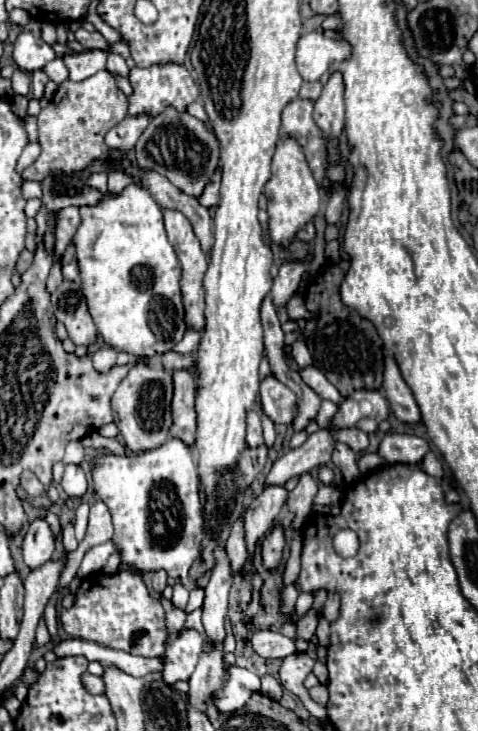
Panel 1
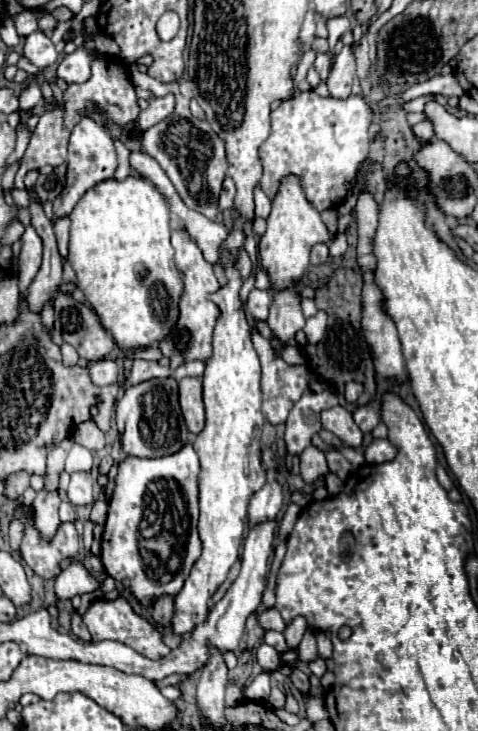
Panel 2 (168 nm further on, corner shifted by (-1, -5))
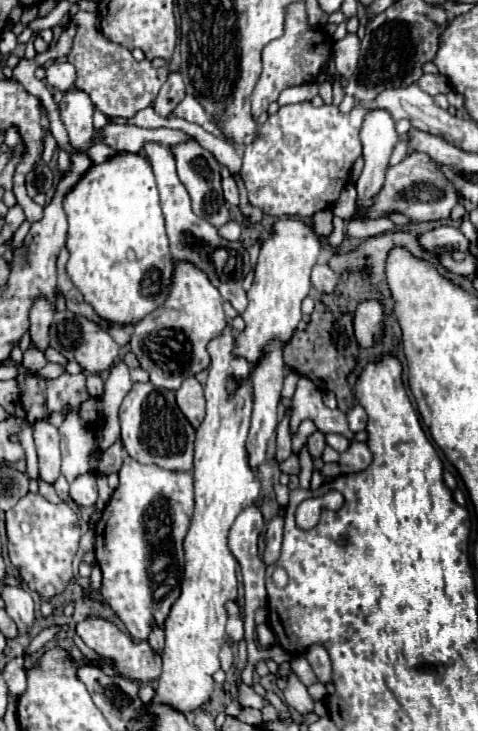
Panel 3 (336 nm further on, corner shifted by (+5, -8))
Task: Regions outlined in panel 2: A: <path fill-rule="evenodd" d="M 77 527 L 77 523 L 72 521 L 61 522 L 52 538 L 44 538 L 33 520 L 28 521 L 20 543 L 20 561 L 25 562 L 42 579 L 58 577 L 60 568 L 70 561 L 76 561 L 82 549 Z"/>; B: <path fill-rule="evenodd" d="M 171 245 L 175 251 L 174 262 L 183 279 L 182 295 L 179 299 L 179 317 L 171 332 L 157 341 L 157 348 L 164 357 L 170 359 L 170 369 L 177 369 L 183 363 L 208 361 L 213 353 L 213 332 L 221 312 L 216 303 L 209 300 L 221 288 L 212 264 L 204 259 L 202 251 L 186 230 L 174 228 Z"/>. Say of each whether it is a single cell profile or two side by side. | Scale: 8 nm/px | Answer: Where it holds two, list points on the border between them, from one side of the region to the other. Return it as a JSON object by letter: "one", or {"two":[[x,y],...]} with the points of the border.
{"A":"one","B":"one"}

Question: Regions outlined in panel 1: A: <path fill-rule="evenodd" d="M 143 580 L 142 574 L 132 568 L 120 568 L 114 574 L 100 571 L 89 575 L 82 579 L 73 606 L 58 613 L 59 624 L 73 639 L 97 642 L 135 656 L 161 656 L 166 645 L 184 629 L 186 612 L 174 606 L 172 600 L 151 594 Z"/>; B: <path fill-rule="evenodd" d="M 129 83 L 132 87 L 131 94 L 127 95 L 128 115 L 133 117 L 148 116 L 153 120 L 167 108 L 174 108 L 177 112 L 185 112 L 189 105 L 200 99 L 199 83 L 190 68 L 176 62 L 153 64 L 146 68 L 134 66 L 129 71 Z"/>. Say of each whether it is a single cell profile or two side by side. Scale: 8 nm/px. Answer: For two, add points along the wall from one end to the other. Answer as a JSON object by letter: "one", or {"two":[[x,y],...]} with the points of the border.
{"A":{"two":[[161,599],[160,604],[165,611],[165,625],[168,634],[167,643]]},"B":"one"}

